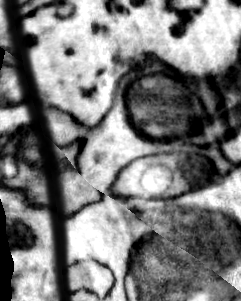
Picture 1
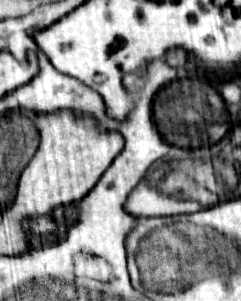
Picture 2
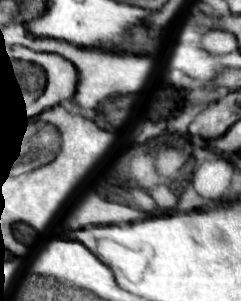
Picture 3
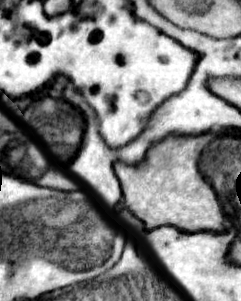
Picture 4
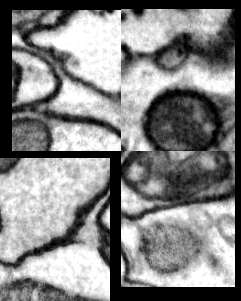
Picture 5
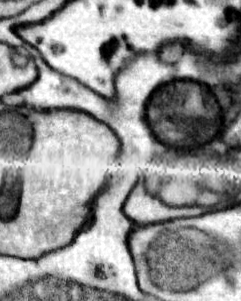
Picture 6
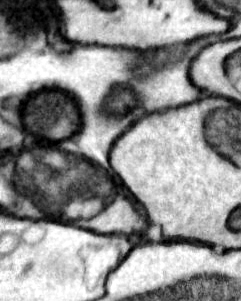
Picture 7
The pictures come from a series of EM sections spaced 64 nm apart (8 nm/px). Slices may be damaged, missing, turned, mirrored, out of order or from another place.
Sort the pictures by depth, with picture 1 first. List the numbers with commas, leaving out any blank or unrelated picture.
1, 4, 2, 6, 5, 7, 3

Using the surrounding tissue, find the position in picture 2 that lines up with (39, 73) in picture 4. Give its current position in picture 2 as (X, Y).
(198, 54)

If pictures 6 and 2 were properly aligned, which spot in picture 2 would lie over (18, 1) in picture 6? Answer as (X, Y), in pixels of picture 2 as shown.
(24, 1)

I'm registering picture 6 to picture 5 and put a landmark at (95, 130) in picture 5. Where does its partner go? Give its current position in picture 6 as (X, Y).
(78, 121)

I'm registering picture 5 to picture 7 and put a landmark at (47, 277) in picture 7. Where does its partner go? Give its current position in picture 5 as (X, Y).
(187, 262)

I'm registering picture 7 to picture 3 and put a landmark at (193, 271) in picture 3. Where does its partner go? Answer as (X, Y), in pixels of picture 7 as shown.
(36, 276)

